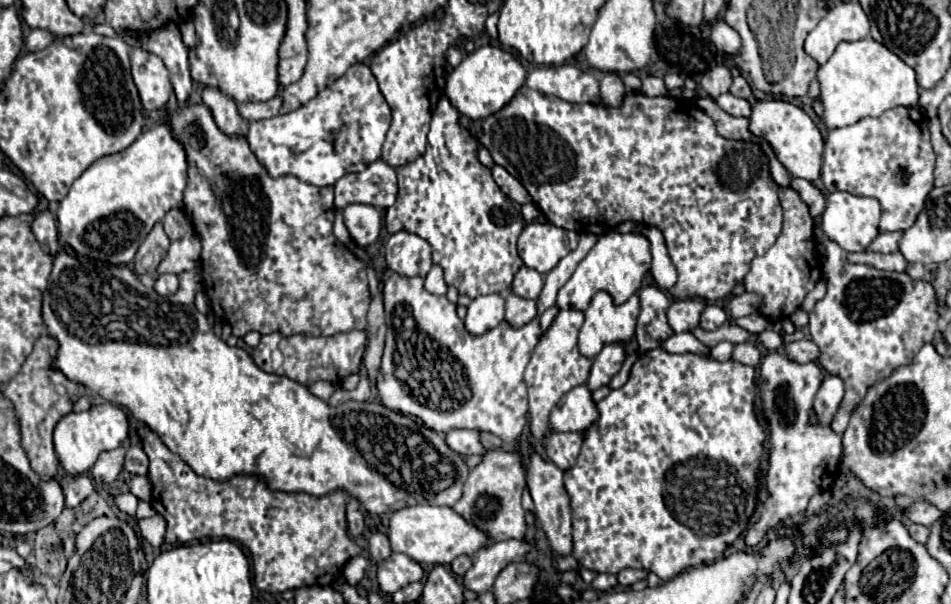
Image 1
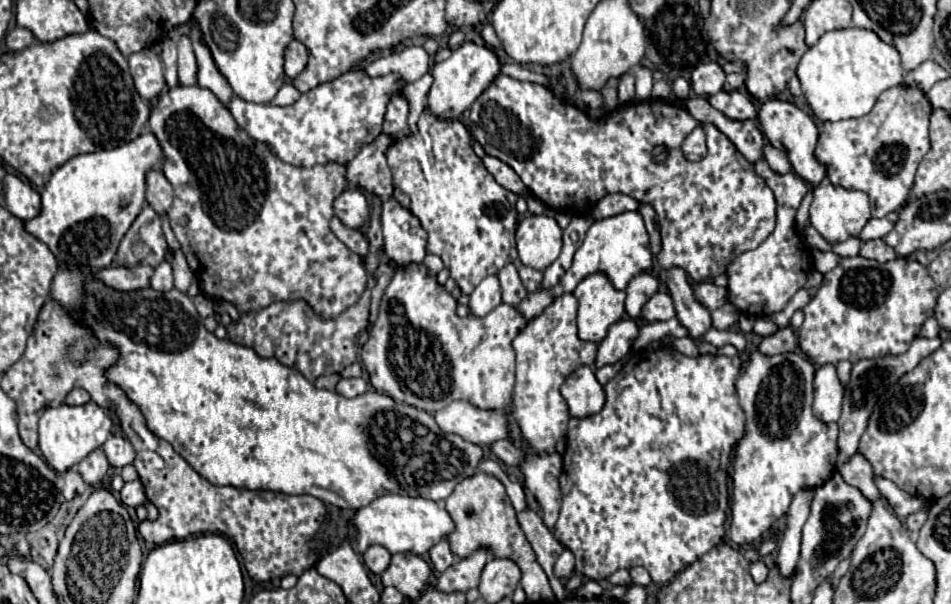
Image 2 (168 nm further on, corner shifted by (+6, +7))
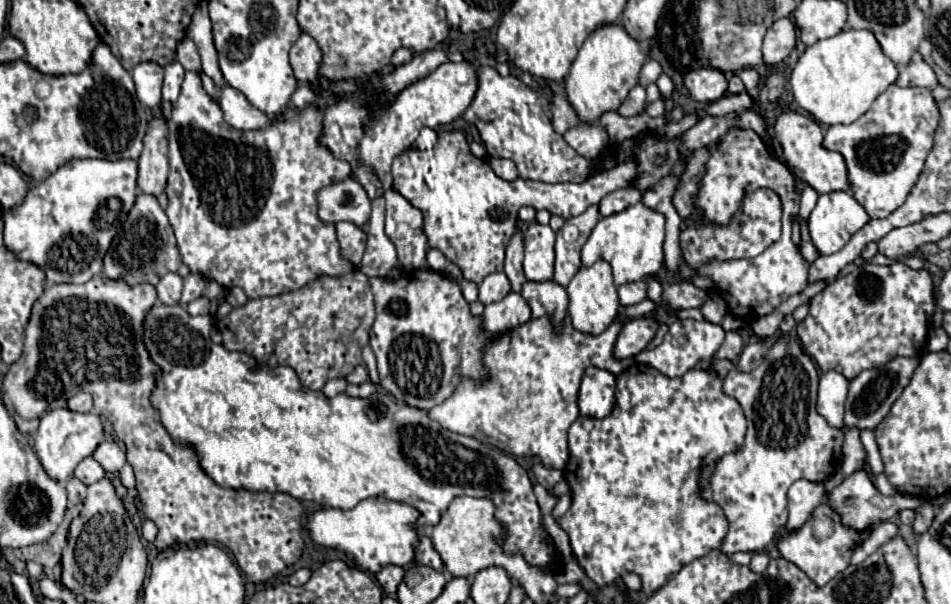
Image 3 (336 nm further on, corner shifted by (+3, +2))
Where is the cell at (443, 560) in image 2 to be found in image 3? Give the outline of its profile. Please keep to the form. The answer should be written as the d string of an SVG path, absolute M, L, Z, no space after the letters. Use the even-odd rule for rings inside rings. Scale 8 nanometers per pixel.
M425 531L419 535L419 547L417 547L415 561L421 563L421 565L427 565L427 567L433 567L433 569L439 571L439 573L445 571L443 559L441 559L441 555L437 553L437 549L433 547L433 541L431 541L431 537L429 537Z

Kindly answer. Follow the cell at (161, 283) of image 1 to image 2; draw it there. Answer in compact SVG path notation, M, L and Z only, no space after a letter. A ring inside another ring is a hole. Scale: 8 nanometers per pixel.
M162 262L156 270L154 270L154 276L152 276L152 282L150 286L158 292L166 292L166 290L172 290L174 288L174 278L172 278L172 266L168 262Z

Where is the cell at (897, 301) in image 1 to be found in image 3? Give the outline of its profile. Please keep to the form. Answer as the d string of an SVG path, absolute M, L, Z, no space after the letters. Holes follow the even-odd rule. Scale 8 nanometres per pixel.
M863 263L811 299L809 313L797 325L797 333L805 353L815 359L823 373L835 369L853 379L863 369L881 367L893 357L921 355L933 311L933 281L925 269L913 271L903 263Z

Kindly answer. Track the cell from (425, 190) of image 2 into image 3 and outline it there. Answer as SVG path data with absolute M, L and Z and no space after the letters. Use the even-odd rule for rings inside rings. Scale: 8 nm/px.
M439 131L433 149L407 149L393 161L393 189L423 213L429 247L439 249L463 271L467 281L477 285L489 273L503 271L505 249L515 233L519 207L547 207L549 213L571 219L585 213L587 207L597 205L607 193L631 185L633 175L633 163L625 163L625 167L613 167L613 171L593 175L593 179L585 183L547 185L523 179L503 181L493 173L487 161L471 155L469 143L461 131Z

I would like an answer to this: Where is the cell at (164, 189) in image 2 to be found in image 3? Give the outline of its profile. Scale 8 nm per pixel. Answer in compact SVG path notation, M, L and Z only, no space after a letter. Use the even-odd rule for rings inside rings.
M165 119L149 121L149 131L143 139L145 147L139 157L137 185L143 193L159 197L165 193L169 163L167 163L167 127Z

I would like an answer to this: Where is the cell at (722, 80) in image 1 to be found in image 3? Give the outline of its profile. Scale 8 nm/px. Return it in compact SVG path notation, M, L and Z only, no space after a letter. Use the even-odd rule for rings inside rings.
M703 67L703 69L687 73L685 87L689 89L695 101L713 103L713 101L719 101L727 93L727 79L719 69Z

